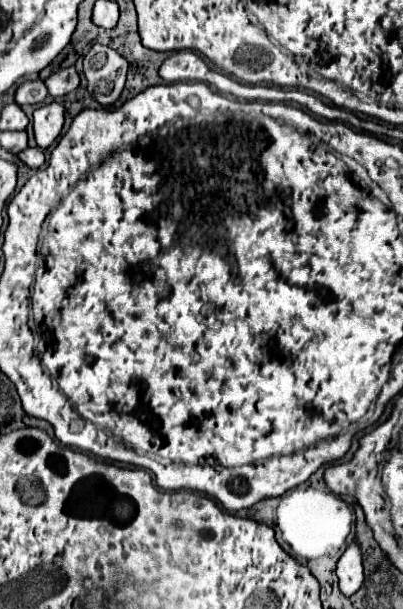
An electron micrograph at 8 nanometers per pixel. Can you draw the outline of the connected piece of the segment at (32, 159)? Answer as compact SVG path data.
M34 147L34 149L24 149L24 151L20 151L18 153L18 159L24 163L24 165L28 165L30 169L40 169L42 167L42 163L44 163L44 153L42 153L42 149L38 149L38 147Z

